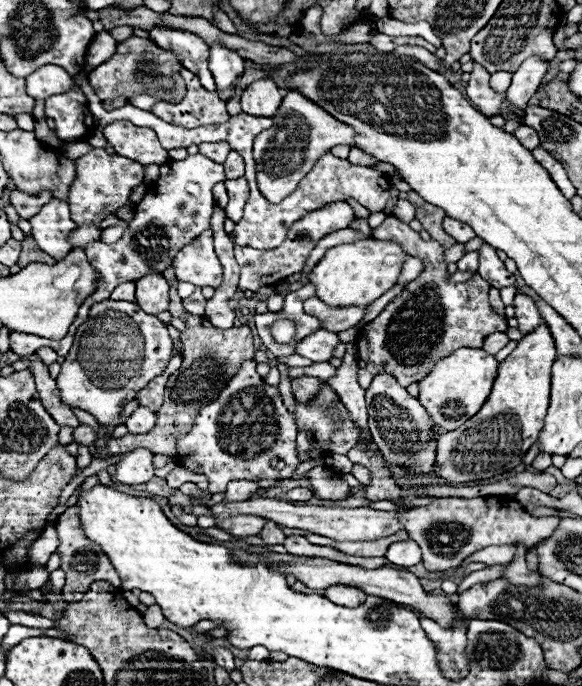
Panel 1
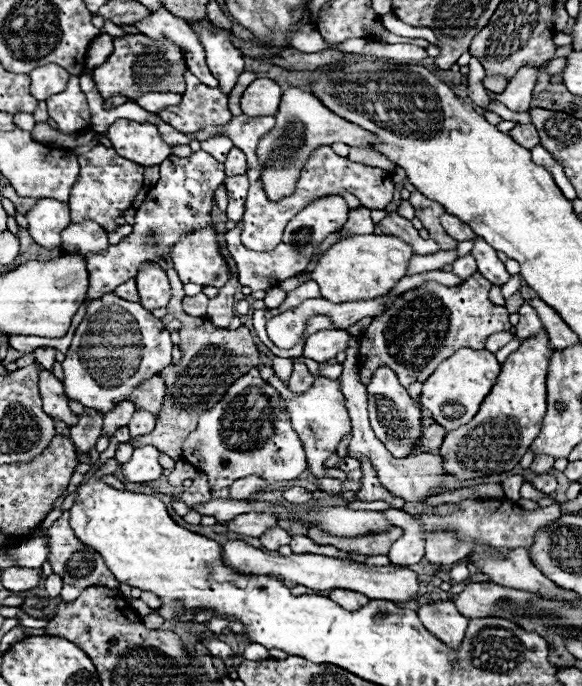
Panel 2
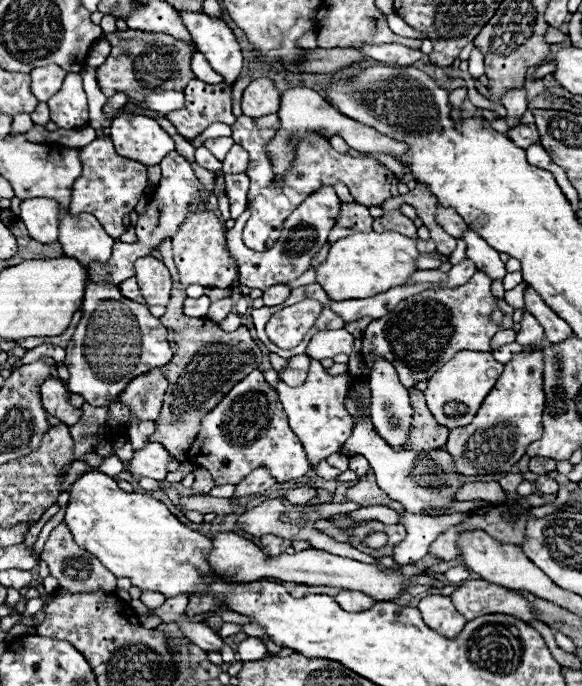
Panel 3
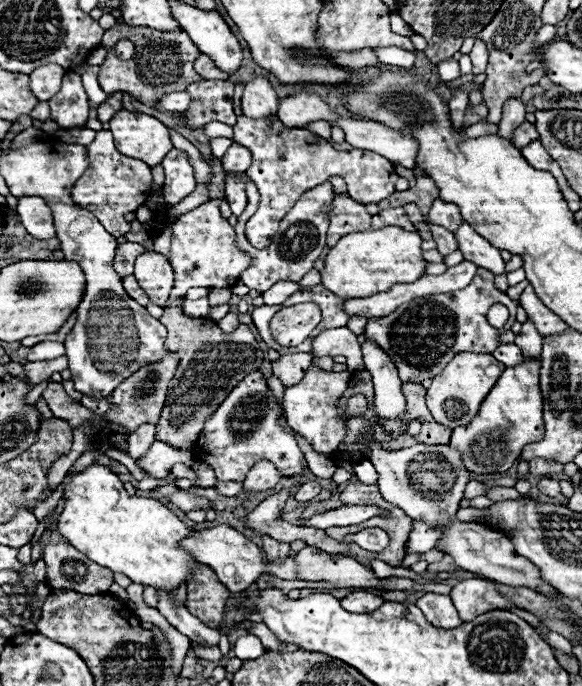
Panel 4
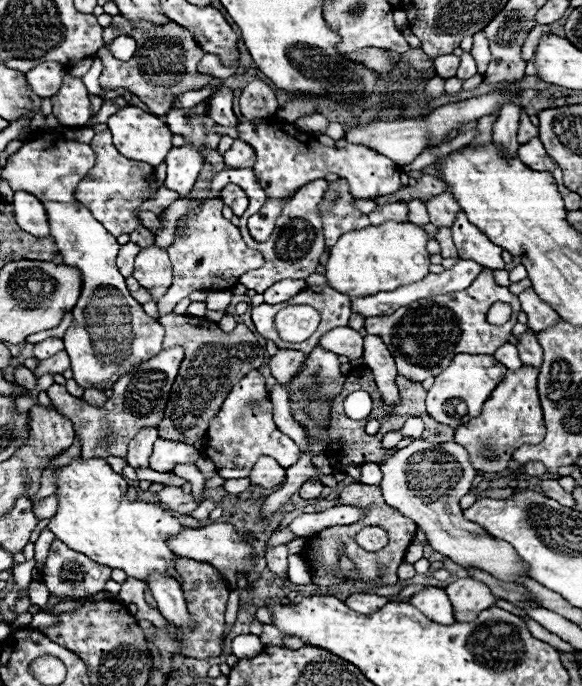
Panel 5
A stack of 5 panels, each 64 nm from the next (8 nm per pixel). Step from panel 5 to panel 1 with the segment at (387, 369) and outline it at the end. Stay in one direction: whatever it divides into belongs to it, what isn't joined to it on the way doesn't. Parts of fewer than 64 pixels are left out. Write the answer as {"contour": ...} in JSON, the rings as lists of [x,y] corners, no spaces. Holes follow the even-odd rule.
{"contour":[[[378,374],[374,376],[370,388],[366,390],[366,404],[368,404],[368,426],[372,440],[382,450],[388,462],[400,462],[404,466],[416,466],[420,472],[428,472],[428,466],[434,464],[436,458],[436,444],[432,438],[432,418],[420,406],[418,398],[412,398],[406,388],[402,388],[394,376]]]}

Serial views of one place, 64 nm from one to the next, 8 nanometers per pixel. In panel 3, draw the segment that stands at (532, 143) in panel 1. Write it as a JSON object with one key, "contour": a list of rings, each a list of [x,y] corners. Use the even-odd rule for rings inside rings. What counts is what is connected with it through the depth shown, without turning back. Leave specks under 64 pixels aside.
{"contour":[[[520,124],[512,130],[508,130],[508,138],[518,146],[518,148],[528,148],[536,142],[540,142],[540,136],[538,136],[538,130],[534,124]]]}

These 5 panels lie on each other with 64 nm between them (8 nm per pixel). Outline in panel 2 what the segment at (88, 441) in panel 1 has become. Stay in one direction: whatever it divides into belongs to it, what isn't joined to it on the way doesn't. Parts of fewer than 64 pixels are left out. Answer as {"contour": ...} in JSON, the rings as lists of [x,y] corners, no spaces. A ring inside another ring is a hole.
{"contour":[[[84,408],[84,414],[80,416],[78,424],[70,426],[70,438],[80,454],[86,454],[96,446],[96,440],[102,436],[102,418],[102,412]]]}

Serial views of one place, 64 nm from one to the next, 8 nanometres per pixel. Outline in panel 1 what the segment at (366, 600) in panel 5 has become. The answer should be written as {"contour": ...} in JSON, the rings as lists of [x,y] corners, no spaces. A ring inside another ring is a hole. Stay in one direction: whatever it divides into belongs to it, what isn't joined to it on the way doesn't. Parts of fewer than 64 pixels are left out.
{"contour":[[[330,586],[326,590],[326,596],[332,602],[336,602],[340,606],[346,606],[346,608],[356,608],[366,600],[366,594],[362,590],[352,588],[352,586]]]}

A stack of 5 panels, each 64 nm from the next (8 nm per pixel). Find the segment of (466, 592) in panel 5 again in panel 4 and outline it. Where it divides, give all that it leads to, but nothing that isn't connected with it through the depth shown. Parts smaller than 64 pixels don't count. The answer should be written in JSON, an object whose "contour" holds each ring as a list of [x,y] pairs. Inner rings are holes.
{"contour":[[[482,578],[460,580],[452,586],[450,598],[462,622],[470,622],[488,610],[506,610],[508,606],[514,606],[508,598],[500,596],[490,582]]]}

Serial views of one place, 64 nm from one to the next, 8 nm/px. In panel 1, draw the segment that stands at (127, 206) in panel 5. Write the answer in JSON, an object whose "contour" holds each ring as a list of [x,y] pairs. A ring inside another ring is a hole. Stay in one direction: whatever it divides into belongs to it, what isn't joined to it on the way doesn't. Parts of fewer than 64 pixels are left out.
{"contour":[[[92,148],[88,154],[76,158],[76,180],[70,186],[68,204],[76,224],[100,224],[106,216],[116,214],[128,200],[132,190],[142,182],[144,166],[118,154],[108,154],[104,148]]]}

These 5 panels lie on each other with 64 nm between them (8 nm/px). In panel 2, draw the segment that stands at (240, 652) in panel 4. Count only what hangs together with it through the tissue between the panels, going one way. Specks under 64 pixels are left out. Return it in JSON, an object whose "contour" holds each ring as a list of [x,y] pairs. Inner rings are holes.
{"contour":[[[248,642],[244,646],[244,658],[246,660],[266,660],[268,658],[268,648],[264,648],[260,644],[254,644],[254,642]]]}

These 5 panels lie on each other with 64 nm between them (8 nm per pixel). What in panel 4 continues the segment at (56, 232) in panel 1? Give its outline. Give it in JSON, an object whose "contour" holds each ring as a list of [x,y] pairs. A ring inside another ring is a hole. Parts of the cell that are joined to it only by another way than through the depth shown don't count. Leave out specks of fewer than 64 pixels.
{"contour":[[[20,196],[16,212],[20,222],[38,240],[48,240],[56,236],[52,224],[52,210],[46,206],[46,200],[40,196]]]}

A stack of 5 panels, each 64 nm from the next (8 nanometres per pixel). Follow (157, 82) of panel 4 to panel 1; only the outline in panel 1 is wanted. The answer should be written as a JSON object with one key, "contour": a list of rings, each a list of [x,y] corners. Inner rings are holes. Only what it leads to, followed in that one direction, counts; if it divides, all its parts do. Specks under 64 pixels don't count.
{"contour":[[[130,36],[122,42],[118,42],[116,54],[110,60],[106,60],[104,64],[96,66],[88,74],[88,80],[92,80],[90,84],[96,90],[96,94],[100,96],[100,100],[112,100],[112,98],[118,98],[118,96],[134,98],[134,96],[140,96],[140,94],[154,94],[154,96],[160,96],[168,102],[172,102],[172,100],[180,102],[186,94],[186,86],[184,86],[184,80],[180,76],[180,68],[182,68],[182,64],[178,62],[178,58],[172,50],[164,50],[164,48],[160,48],[158,44],[154,44],[146,38]],[[158,76],[170,78],[174,82],[174,88],[172,90],[162,90],[156,84]]]}

